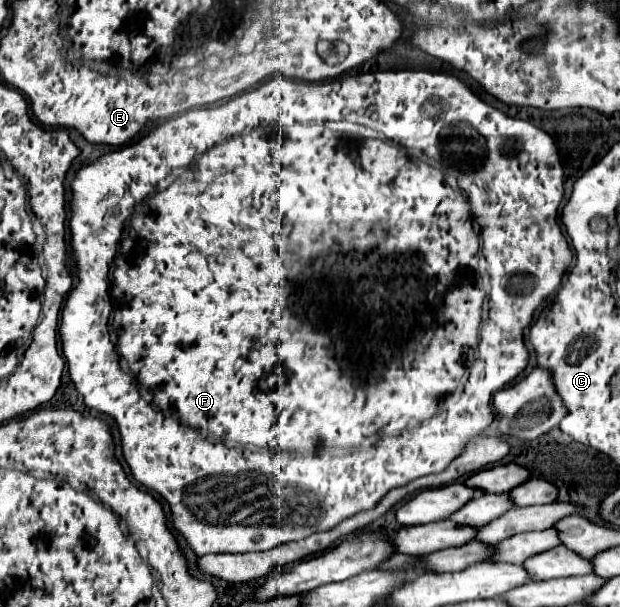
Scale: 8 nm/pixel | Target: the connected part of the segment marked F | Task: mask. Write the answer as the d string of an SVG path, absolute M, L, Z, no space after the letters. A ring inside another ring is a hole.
M373 71L373 73L355 73L355 75L343 75L343 77L339 77L339 79L333 79L333 81L321 81L321 83L293 83L293 81L289 81L289 79L285 79L285 77L283 77L283 75L275 75L275 77L273 77L273 79L271 79L271 81L267 81L267 83L263 83L263 85L259 85L259 87L257 87L257 89L251 89L251 91L245 91L245 93L241 93L241 95L237 95L237 97L225 97L225 99L219 99L219 101L215 101L215 103L209 103L209 105L203 105L203 107L193 107L193 109L187 109L187 111L183 111L183 115L177 115L177 117L173 117L173 119L170 119L170 117L165 117L165 119L163 119L163 120L166 120L166 119L167 119L167 121L161 121L161 123L159 123L159 125L157 125L157 127L155 127L155 129L151 129L151 131L149 131L149 133L147 133L147 135L143 135L143 137L141 137L141 139L137 139L137 141L133 141L133 143L131 143L131 145L125 145L125 147L121 147L121 149L117 149L117 151L111 151L111 153L105 153L105 155L101 155L101 157L99 157L99 159L97 159L97 161L93 161L93 163L89 163L89 165L85 165L85 167L81 167L81 169L79 169L79 171L77 171L77 175L75 175L75 179L73 179L73 181L71 181L71 221L69 221L69 229L71 229L71 251L69 251L69 255L71 255L71 259L73 259L73 263L75 263L75 267L77 267L77 277L79 277L79 283L77 283L77 285L75 285L75 287L73 287L73 289L71 289L71 291L69 291L69 295L67 295L67 301L65 301L65 307L63 307L63 311L61 311L61 327L59 327L59 335L61 335L61 341L63 341L63 355L65 355L65 359L67 359L67 363L69 363L69 369L71 369L71 371L69 371L69 375L71 375L71 381L73 381L73 383L75 383L75 389L77 389L77 391L79 391L79 393L81 393L81 395L83 395L83 401L85 401L85 405L87 405L87 407L91 407L91 409L97 409L97 411L105 411L105 413L109 413L109 415L111 415L111 417L113 417L113 419L115 419L115 421L117 421L117 425L119 425L119 431L121 431L121 439L123 439L123 453L125 453L125 461L127 461L127 463L129 463L129 467L131 467L131 473L133 473L133 477L135 477L135 479L137 479L137 481L139 481L139 483L141 483L141 485L145 485L145 487L147 487L147 489L151 489L151 491L153 491L153 493L159 493L159 495L161 495L161 497L163 497L163 499L165 499L165 501L167 501L167 503L169 503L169 507L171 507L171 513L173 513L173 525L175 525L175 529L177 529L177 531L179 531L179 533L181 533L181 535L183 535L183 537L185 537L185 539L187 539L187 543L189 543L189 545L191 545L191 549L193 549L193 551L195 551L195 553L197 553L197 555L199 555L199 557L201 557L201 555L207 555L207 553L247 553L247 551L269 551L269 549L271 549L271 547L277 547L277 545L281 545L281 543L291 543L291 541L299 541L299 539L305 539L305 537L309 537L309 535L313 535L313 533L321 533L321 531L331 531L331 529L333 529L333 527L337 527L337 525L339 525L339 523L341 523L341 521L345 521L345 519L349 519L349 517L353 517L353 515L357 515L357 513L361 513L361 511L367 511L367 509L373 509L373 507L375 507L375 503L379 503L379 499L383 499L383 497L385 497L385 495L387 495L387 493L389 493L389 491L391 491L391 489L395 489L395 487L403 487L403 485L407 485L407 483L411 483L411 481L415 481L415 479L419 479L419 477L423 477L423 475L431 475L431 473L441 473L441 471L445 471L445 469L447 469L447 467L449 467L449 465L451 465L451 461L453 461L453 459L457 459L457 457L459 457L459 455L461 455L461 453L463 453L463 449L465 449L465 445L467 445L467 443L469 443L469 441L471 441L471 439L473 439L473 437L477 437L477 435L479 435L479 433L483 433L483 429L487 429L487 427L489 427L489 425L491 425L491 423L493 423L493 421L495 421L495 417L497 417L497 413L495 413L495 409L493 409L493 395L495 395L495 393L497 393L497 391L499 391L499 389L503 389L503 387L505 387L505 385L507 385L507 383L511 383L511 381L513 381L513 379L515 379L515 377L517 377L517 375L519 375L519 373L523 373L523 371L525 371L525 367L527 367L527 365L529 365L529 349L527 349L527 347L525 347L525 341L523 341L523 329L525 329L525 327L529 327L529 325L531 325L531 321L533 321L533 313L535 313L535 309L537 309L537 307L539 307L539 305L541 305L541 303L543 303L543 301L545 301L545 299L547 299L547 297L549 297L549 295L551 295L551 293L553 293L553 291L555 291L555 289L557 289L557 287L559 287L559 283L561 283L561 279L563 279L563 275L565 275L565 271L567 271L567 267L569 267L569 263L571 263L571 257L573 257L573 255L571 255L571 249L569 249L569 243L567 243L567 239L565 239L565 237L563 237L563 233L561 233L561 229L559 229L559 225L557 225L557 207L559 207L559 203L561 203L561 199L563 199L563 183L561 183L561 175L563 175L563 167L561 167L561 159L559 159L559 153L557 153L557 147L555 147L555 143L553 143L553 139L551 139L551 135L549 135L549 133L545 133L545 131L541 131L541 129L537 129L537 127L535 127L535 125L531 125L531 123L529 123L529 121L521 121L521 119L513 119L513 117L507 117L507 115L505 115L505 113L501 113L501 111L499 111L499 109L495 109L495 107L491 107L491 105L487 105L487 103L483 103L483 101L481 101L481 99L479 99L479 97L477 97L477 95L473 95L473 93L471 93L471 89L469 89L469 87L467 87L467 85L465 85L465 83L461 83L461 81L459 81L459 79L458 79L458 78L457 78L457 77L456 77L456 76L455 76L455 77L454 77L454 75L452 75L452 74L445 74L445 73L441 73L441 72L439 72L439 73L437 73L437 74L433 74L433 73L437 73L437 72L431 72L431 71ZM319 119L339 119L339 121L341 121L341 119L355 119L355 123L361 123L361 125L365 125L365 127L371 127L371 129L375 129L375 131L379 131L379 133L383 133L383 135L385 135L385 137L387 137L387 139L389 139L389 141L393 141L393 143L387 143L387 141L383 141L383 139L363 139L363 137L361 137L361 139L349 139L349 137L343 137L343 135L339 135L339 133L333 133L333 131L329 131L329 129L325 129L325 127L319 127L319 125L295 125L295 127L289 127L289 125L293 125L293 123L319 123ZM227 137L231 137L231 138L230 138L230 139L228 139L228 140L226 140L226 141L225 141L225 143L224 143L224 144L221 144L221 145L217 145L217 146L226 146L226 151L220 151L220 150L217 150L217 149L218 149L218 147L214 147L214 148L212 148L212 149L209 149L209 151L207 151L207 147L211 147L211 145L215 145L215 143L221 143L221 141L223 141L223 139L227 139ZM405 147L413 147L413 149L419 149L419 151L423 151L423 153L425 153L425 155L431 155L431 157L433 157L433 159L437 159L437 157L439 157L439 153L440 153L440 149L443 149L443 147L445 147L445 149L443 149L443 151L445 151L445 157L447 157L447 159L439 159L439 161L433 161L433 159L419 159L419 157L417 157L417 155L419 155L419 153L415 153L415 151L407 151L407 149L405 149ZM175 167L183 167L183 169L181 169L181 173L179 173L179 175L177 175L177 177L175 177L175 179L173 179L173 181L171 181L171 183L169 183L169 185L167 185L167 187L165 187L165 189L163 189L163 191L157 191L157 185L159 185L159 183L165 183L165 179L167 179L167 177L169 177L169 175L171 175L171 173L173 173L173 169L175 169ZM443 167L449 167L449 171L451 171L451 169L457 169L457 171L451 171L451 173L455 173L455 179L457 179L457 183L459 183L459 185L461 185L461 183L463 183L463 173L465 173L465 169L467 169L467 171L471 171L471 167L473 167L473 169L475 169L475 171L479 171L479 177L475 177L475 187L479 187L479 189L485 189L485 193L483 193L483 195L481 195L481 201L487 201L487 241L485 241L485 245L483 245L483 253L485 253L485 257L487 257L487 263L489 263L489 275L491 275L491 285L493 285L493 291L491 291L491 293L489 293L489 299L487 299L487 303L485 303L485 297L487 297L487 291L485 291L485 287L483 287L483 281L479 281L479 237L477 237L477 233L475 233L475 231L473 231L473 215L471 215L471 207L469 207L469 205L471 205L471 203L469 203L469 197L467 197L467 193L463 193L463 191L457 191L457 189L455 189L455 191L453 191L453 187L451 187L451 185L449 185L449 183L447 183L447 179L445 179L445 169L443 169ZM147 191L157 191L157 193L153 193L153 197L151 197L151 199L149 199L149 201L147 201L147 239L139 239L139 231L135 231L135 227L131 227L131 217L129 217L129 221L127 221L127 223L125 223L125 219L127 219L127 215L131 215L131 207L135 207L135 203L139 203L139 199L147 199ZM107 287L111 287L111 299L113 299L113 317L111 317L111 331L113 331L113 333L115 333L115 335L117 335L117 339L115 339L115 347L117 347L117 353L119 353L119 355L121 355L121 357L123 357L123 359L125 359L125 361L127 361L127 365L129 365L129 373L131 373L131 375L123 375L123 371L121 371L121 367L119 367L119 359L115 359L115 347L111 347L111 339L109 339L109 335L107 335L107 319L109 319L109 313L111 313L111 299L107 299ZM135 381L137 381L137 383L139 383L139 385L141 385L141 389L145 389L145 391L149 391L149 393L151 393L151 395L153 395L153 399L151 399L151 403L149 403L149 402L147 402L147 401L146 401L146 400L144 400L144 399L143 399L143 398L142 398L142 396L141 396L141 393L140 393L140 389L139 389L139 387L138 387L138 386L137 386L137 384L136 384L136 382L135 382ZM461 385L463 385L463 393L461 393L461 397L457 397L457 399L451 399L451 401L445 401L445 399L447 399L447 397L449 397L449 395L451 395L451 393L453 393L453 391L455 391L455 389L457 389L457 387L461 387ZM159 411L163 411L163 413L169 413L169 415L173 415L173 417L175 417L175 419L177 419L177 421L179 421L179 423L183 423L183 425L187 425L187 427L191 427L191 429L195 429L195 431L187 431L187 427L179 427L179 423L175 423L175 419L163 419L163 415L159 415ZM259 471L263 471L263 479L267 479L267 483L271 483L271 487L267 487L267 483L263 483L263 487L259 487ZM271 519L275 519L275 523L279 523L279 527L259 527L259 523L271 523Z

